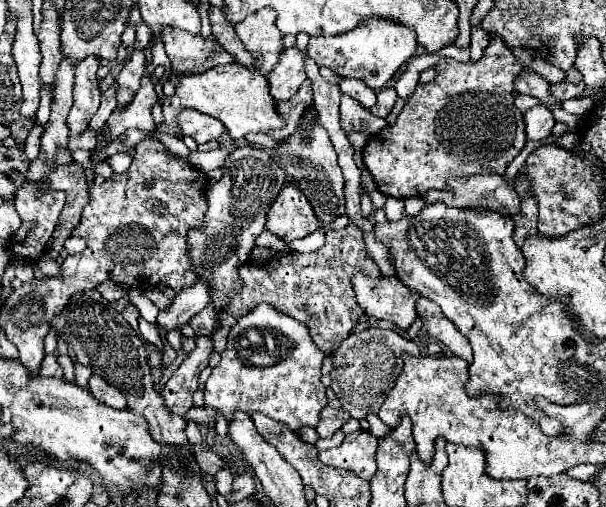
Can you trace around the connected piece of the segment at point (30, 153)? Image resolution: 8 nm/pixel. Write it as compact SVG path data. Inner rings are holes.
M35 125L35 127L31 129L27 141L25 141L25 147L23 147L25 155L29 157L29 161L35 161L35 159L39 157L39 147L41 147L41 145L39 145L39 137L41 137L41 127Z

